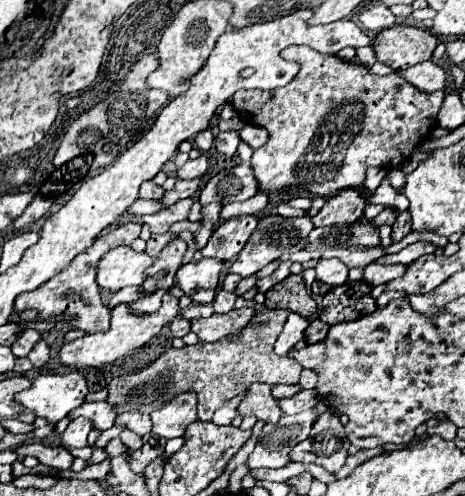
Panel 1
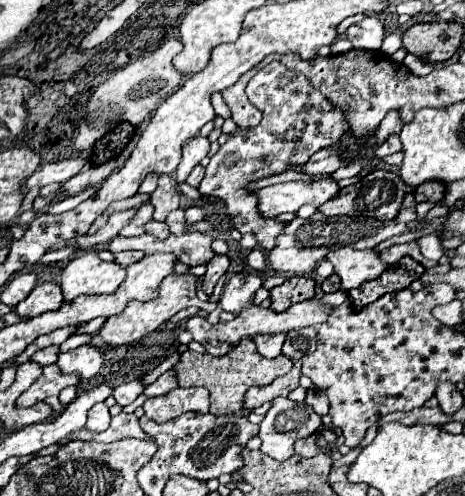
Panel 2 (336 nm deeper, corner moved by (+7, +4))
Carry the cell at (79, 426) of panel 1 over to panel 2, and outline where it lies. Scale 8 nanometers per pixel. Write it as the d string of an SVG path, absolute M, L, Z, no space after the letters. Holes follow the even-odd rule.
M96 404L88 410L88 422L86 422L88 430L102 432L104 428L108 428L108 424L110 424L110 414L106 404Z

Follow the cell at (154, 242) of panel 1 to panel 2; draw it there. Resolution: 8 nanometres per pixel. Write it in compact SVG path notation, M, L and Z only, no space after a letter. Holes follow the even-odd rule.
M130 250L130 252L120 252L120 254L116 254L114 260L116 260L118 264L122 264L122 266L130 266L132 262L140 260L142 256L144 256L144 254L142 254L140 250Z

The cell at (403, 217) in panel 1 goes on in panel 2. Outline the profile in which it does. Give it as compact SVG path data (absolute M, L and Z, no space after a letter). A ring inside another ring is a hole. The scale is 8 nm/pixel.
M424 182L424 186L418 186L414 190L414 200L416 202L432 202L438 204L444 196L444 186L440 186L440 182Z

